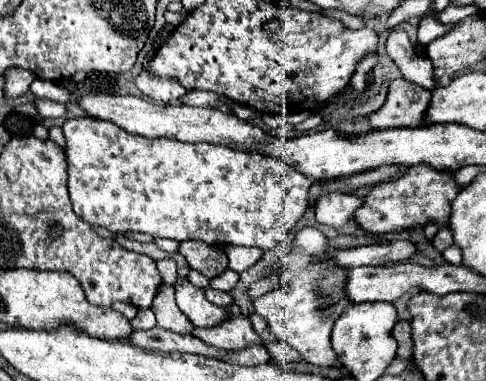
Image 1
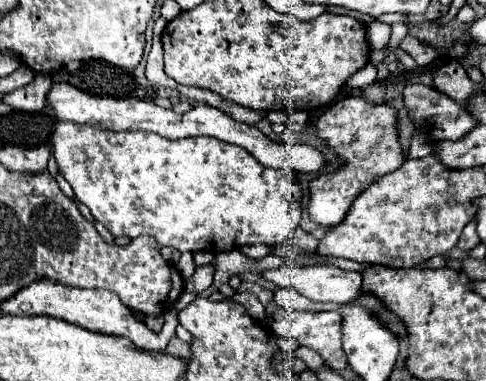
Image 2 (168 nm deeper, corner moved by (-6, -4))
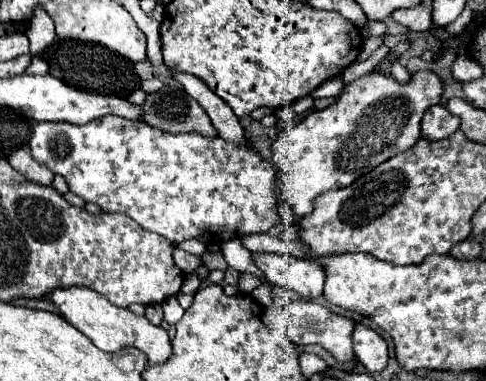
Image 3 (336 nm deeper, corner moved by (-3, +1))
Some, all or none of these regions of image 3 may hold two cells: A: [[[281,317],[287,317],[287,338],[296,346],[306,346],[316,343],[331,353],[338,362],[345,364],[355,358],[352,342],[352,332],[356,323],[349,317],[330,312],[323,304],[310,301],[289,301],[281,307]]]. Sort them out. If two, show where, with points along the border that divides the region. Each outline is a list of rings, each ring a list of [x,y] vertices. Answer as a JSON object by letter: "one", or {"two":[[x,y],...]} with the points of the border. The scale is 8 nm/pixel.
{"A":"one"}

